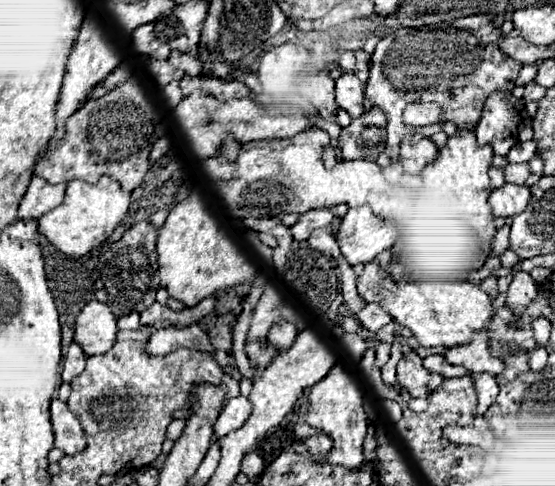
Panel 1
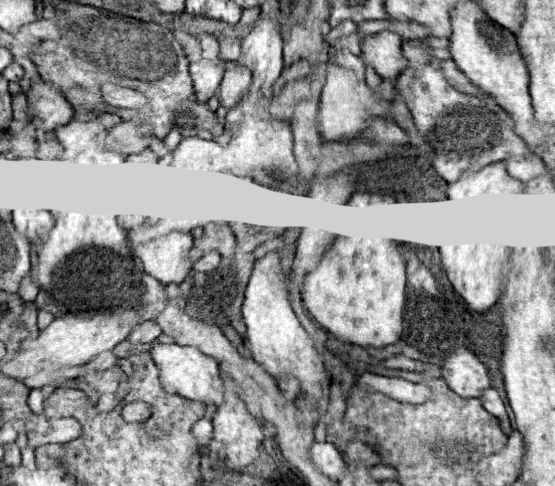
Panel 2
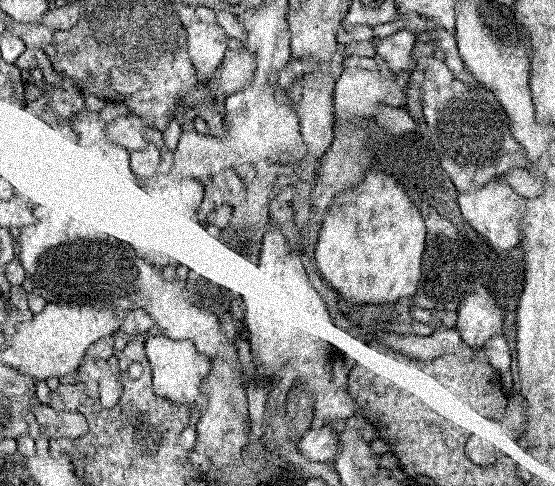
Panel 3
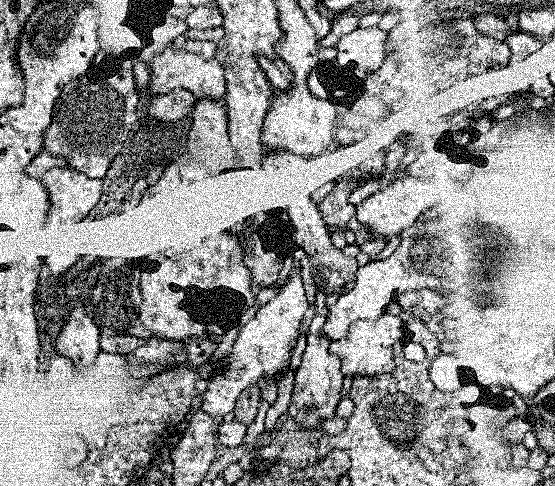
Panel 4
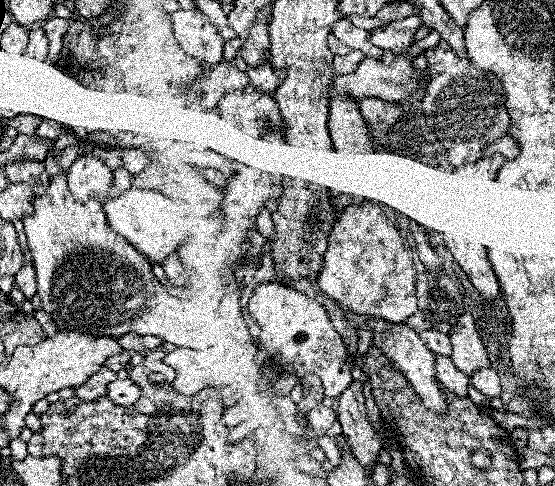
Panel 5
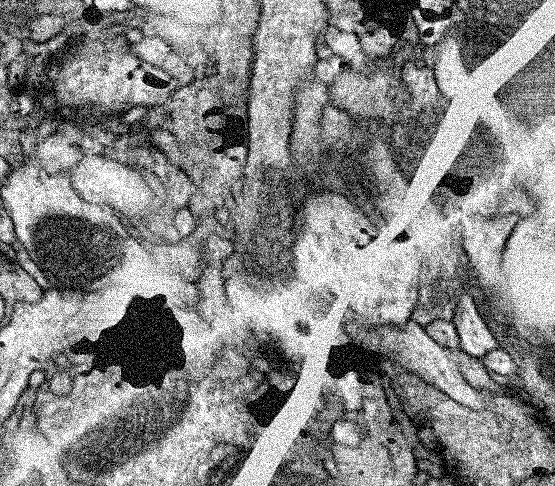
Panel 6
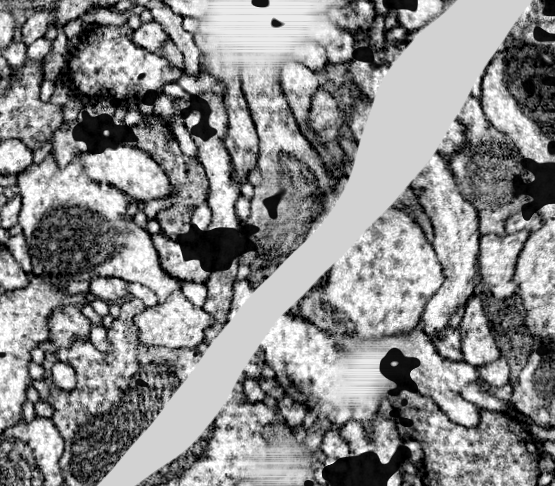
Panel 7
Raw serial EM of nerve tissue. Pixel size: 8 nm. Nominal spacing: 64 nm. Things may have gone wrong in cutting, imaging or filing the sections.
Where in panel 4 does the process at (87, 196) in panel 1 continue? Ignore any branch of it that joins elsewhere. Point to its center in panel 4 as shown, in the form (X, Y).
(71, 196)

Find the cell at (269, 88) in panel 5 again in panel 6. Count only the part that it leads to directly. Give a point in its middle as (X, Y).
(233, 95)

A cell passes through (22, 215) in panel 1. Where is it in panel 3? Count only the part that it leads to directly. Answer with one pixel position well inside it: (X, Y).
(523, 182)

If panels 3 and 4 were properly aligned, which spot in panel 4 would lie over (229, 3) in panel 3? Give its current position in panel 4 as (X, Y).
(337, 9)

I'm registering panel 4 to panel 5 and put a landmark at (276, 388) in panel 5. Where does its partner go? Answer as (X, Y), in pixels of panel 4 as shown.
(281, 399)

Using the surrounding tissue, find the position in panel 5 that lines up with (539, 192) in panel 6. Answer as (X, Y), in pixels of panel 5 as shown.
(518, 136)

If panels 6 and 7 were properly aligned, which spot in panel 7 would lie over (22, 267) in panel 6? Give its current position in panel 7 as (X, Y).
(12, 254)

